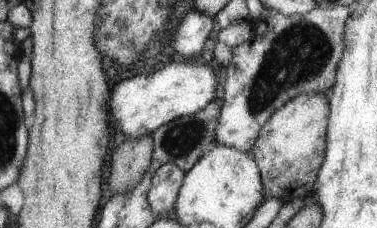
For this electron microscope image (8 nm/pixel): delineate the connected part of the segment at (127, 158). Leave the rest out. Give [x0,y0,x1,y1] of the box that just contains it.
[109,135,153,194]

